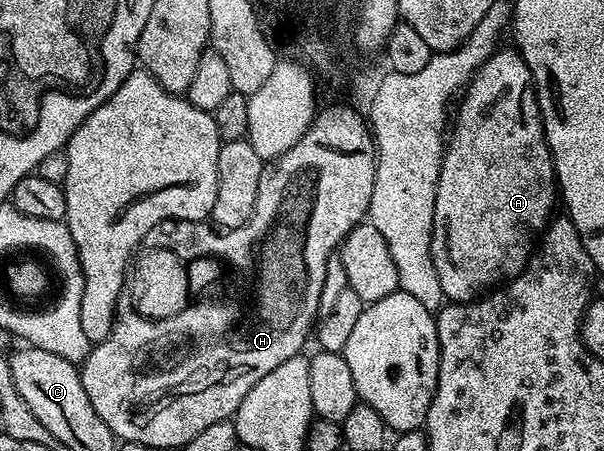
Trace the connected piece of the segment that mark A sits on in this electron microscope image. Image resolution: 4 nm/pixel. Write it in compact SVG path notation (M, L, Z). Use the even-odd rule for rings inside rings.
M499 47L494 50L494 53L488 60L485 61L479 67L479 69L472 74L470 84L466 86L464 92L461 94L462 102L458 105L458 118L453 118L452 129L454 125L454 134L449 134L448 140L444 145L444 152L442 154L442 166L440 167L440 179L436 183L436 211L434 212L434 230L432 231L432 263L436 263L436 279L440 279L440 291L442 292L443 298L450 303L465 303L473 301L485 294L487 291L493 290L495 287L501 286L503 283L510 280L512 277L517 277L521 273L522 268L530 261L530 255L536 248L536 242L539 240L540 234L545 230L546 226L550 224L552 220L552 214L555 212L554 201L556 205L556 198L559 196L560 190L556 184L556 178L554 176L554 160L550 154L550 148L546 142L546 132L544 131L544 123L542 122L542 112L538 106L538 94L534 91L534 80L532 79L532 71L528 67L528 63L524 63L522 54L518 52L517 48Z

